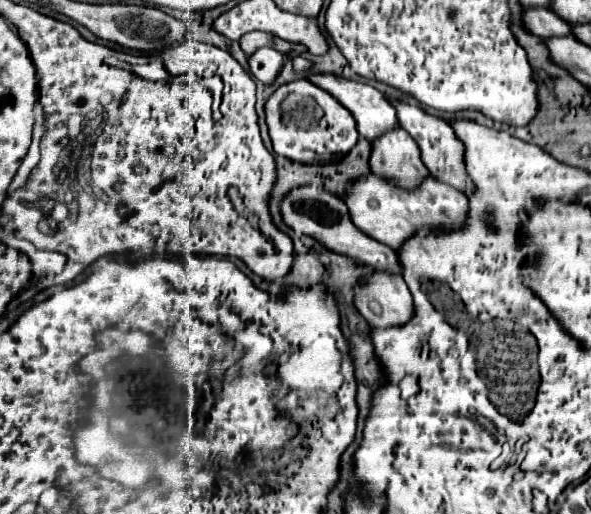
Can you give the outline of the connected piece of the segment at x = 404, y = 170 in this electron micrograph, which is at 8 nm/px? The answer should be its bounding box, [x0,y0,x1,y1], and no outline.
[371,128,427,190]

